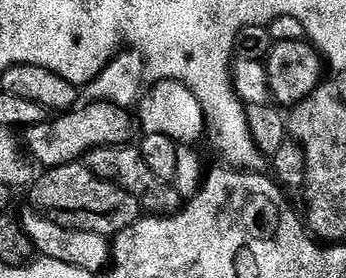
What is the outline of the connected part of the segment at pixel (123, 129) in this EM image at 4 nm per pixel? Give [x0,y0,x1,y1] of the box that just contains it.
[29,100,132,168]

